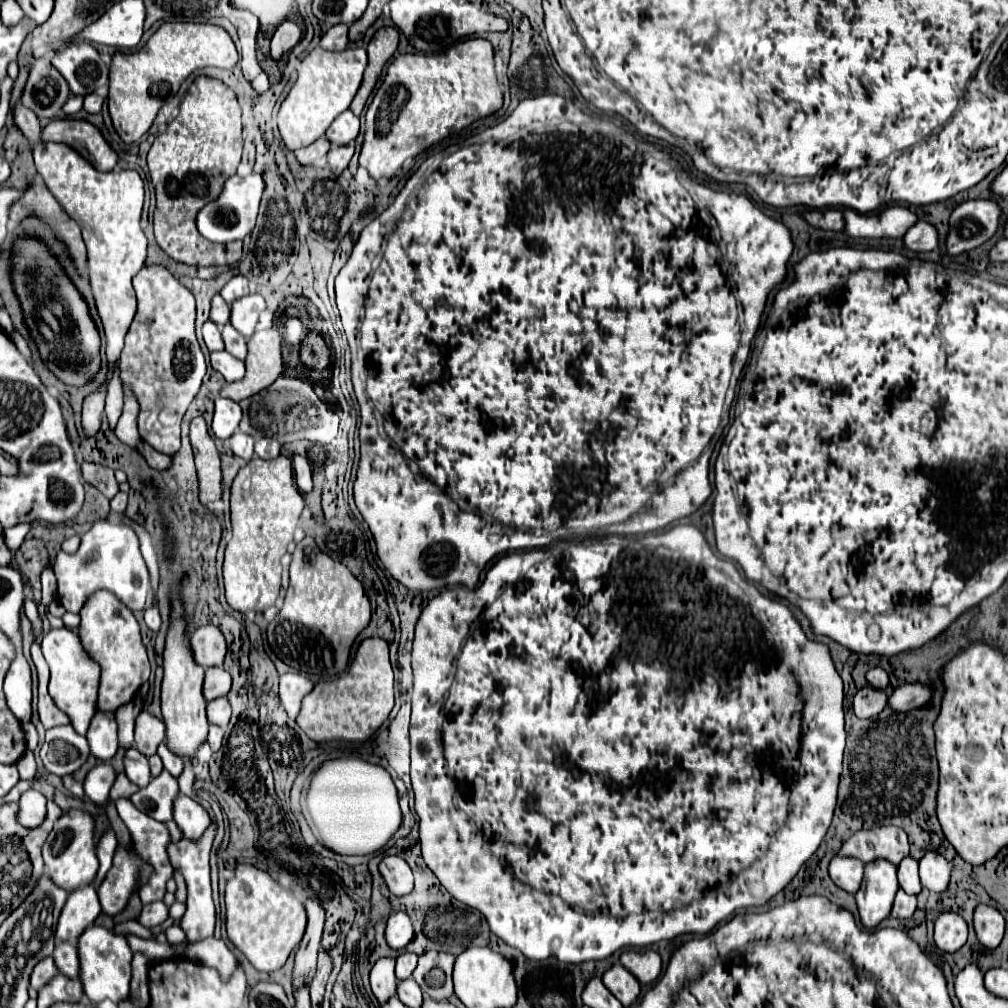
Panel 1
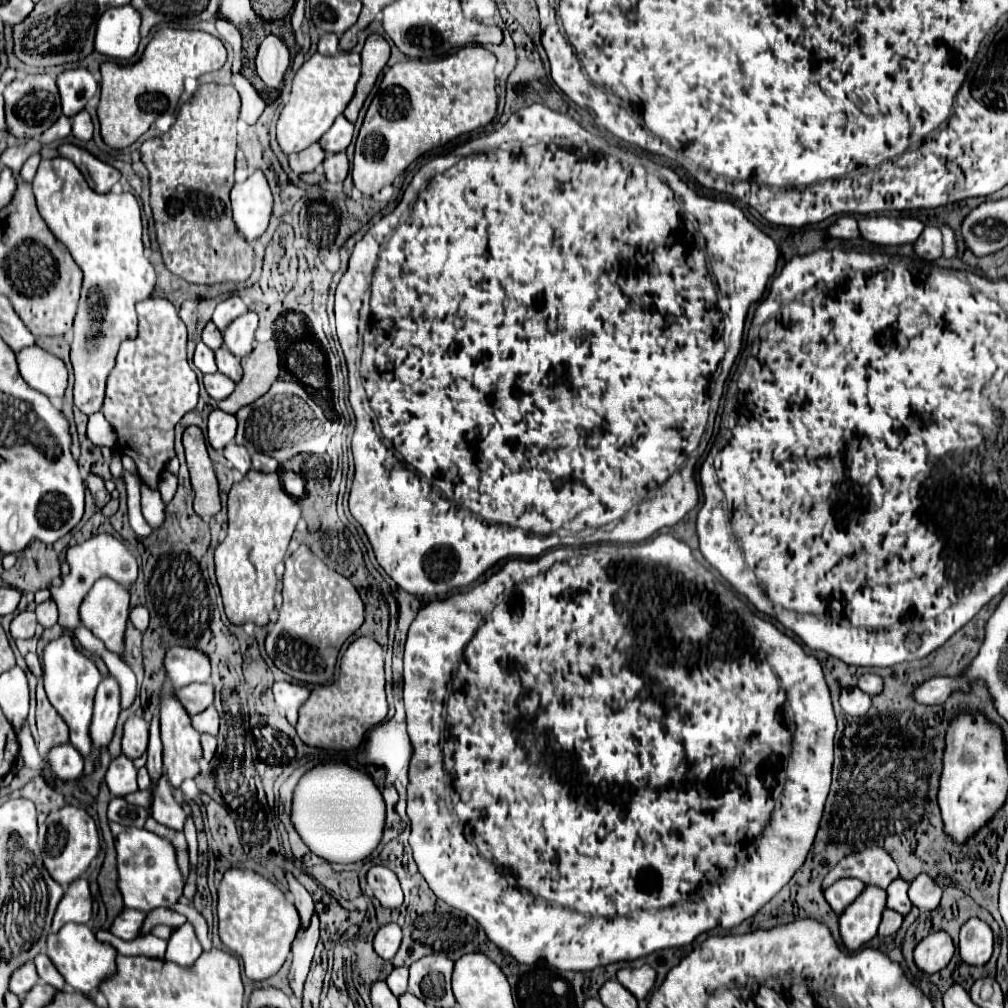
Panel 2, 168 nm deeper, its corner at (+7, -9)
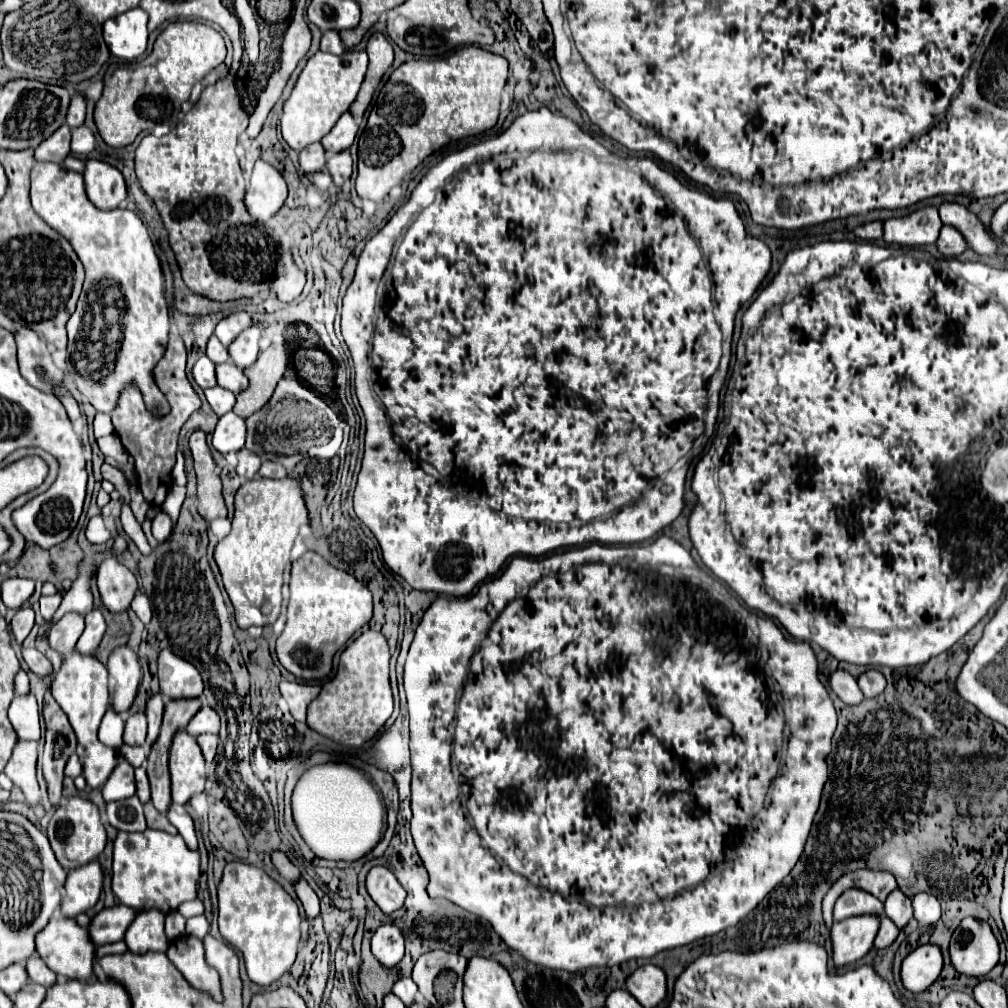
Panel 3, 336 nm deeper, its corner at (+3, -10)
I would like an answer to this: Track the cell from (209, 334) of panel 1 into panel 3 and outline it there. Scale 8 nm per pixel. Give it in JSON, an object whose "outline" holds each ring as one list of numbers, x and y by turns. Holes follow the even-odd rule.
{"outline":[[202,356,194,368,192,368,192,376,194,376,194,382,200,386,200,388,212,388,216,386,216,376,214,376,214,364]]}

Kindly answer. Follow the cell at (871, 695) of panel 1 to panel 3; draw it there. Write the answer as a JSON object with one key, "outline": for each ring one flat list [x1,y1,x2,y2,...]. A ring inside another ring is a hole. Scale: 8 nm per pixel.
{"outline":[[834,670,830,676,828,676,828,682,830,682,830,688,838,694,838,698,846,704,860,704,860,700,864,700,858,684,856,684,856,678,846,672,846,670]]}

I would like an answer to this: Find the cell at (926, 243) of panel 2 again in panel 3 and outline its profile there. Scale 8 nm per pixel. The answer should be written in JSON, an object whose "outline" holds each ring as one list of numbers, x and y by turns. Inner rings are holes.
{"outline":[[942,226,942,232,940,232,940,238,938,238,936,246,948,258,956,258,956,256,960,256,968,248,964,236,956,228,952,228,952,226]]}

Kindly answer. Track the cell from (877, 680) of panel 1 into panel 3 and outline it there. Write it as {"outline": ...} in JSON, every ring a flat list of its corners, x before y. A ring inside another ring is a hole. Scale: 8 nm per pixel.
{"outline":[[870,668,858,676,858,686,860,686,864,698,876,698,880,692,884,692,886,678,882,672]]}

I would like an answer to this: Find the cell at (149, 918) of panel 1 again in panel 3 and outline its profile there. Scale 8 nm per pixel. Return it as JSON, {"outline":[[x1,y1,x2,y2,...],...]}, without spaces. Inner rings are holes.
{"outline":[[128,906,104,908,100,914,96,914,90,920,88,936,90,936,92,944,102,946,102,944,124,940,124,932,128,930,134,916,136,916,136,912,132,912,132,908,128,908]]}

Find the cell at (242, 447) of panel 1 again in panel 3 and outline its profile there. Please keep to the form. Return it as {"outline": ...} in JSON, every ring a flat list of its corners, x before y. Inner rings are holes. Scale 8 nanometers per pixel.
{"outline":[[242,448,242,450,238,452,236,472,238,472,238,476,242,476,242,478,246,478,246,480,252,480,252,478,258,476,260,464,262,464,262,460,260,460,254,452,248,452,246,448]]}

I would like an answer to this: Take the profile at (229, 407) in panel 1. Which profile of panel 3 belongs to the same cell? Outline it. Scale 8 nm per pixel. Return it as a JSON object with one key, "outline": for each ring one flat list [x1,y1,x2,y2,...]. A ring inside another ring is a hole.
{"outline":[[234,412,224,414,214,430,214,438,212,444,220,454,228,454,228,452,238,452,244,448,244,440,246,440,246,424,244,418,240,418]]}

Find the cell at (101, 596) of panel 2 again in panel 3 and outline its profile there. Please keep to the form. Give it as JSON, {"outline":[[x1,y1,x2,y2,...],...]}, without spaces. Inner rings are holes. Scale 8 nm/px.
{"outline":[[106,556,100,564,96,586,102,602,112,612,126,610,132,602,132,596,138,592,136,576,114,556]]}

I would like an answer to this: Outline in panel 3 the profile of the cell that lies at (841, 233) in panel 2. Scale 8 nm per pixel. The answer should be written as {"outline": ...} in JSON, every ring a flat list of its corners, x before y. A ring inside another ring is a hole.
{"outline":[[882,220,862,224,854,230,854,234,862,240,878,240,878,238,882,238]]}

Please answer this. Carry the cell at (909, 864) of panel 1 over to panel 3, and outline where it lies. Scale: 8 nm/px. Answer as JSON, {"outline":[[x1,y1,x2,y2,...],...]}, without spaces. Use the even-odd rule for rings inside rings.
{"outline":[[896,888,896,890,886,898,886,902,884,902,884,912,888,914,888,918,890,918,898,928,904,928,904,926,908,924,908,920,912,918,912,900]]}

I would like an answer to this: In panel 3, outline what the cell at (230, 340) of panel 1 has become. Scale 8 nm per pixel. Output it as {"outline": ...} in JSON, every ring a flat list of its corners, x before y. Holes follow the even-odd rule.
{"outline":[[224,362,224,364,216,366,216,378,218,378,218,384,222,388,226,388,226,390,230,390,234,394,242,392,248,386,248,378,232,362]]}

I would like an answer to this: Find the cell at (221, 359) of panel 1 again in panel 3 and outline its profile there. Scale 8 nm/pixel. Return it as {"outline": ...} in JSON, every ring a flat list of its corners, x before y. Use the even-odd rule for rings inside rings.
{"outline":[[214,386,214,388,208,388,204,390,204,396,210,404,210,408,218,414,218,416,224,416,226,412,230,412,236,404,236,396,230,392,230,390,224,390,220,386]]}

